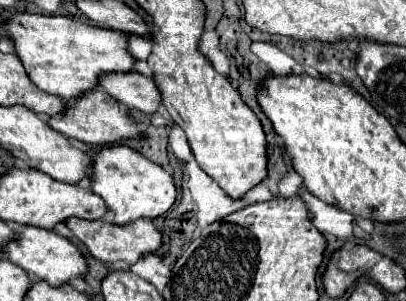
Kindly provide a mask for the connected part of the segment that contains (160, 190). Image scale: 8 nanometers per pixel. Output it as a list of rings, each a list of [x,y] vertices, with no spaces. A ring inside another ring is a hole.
[[[111,145],[97,151],[93,157],[93,167],[89,171],[89,185],[95,195],[99,195],[111,213],[111,223],[125,225],[141,217],[157,217],[171,209],[175,203],[175,183],[173,177],[157,163],[143,157],[139,151],[127,145]]]

